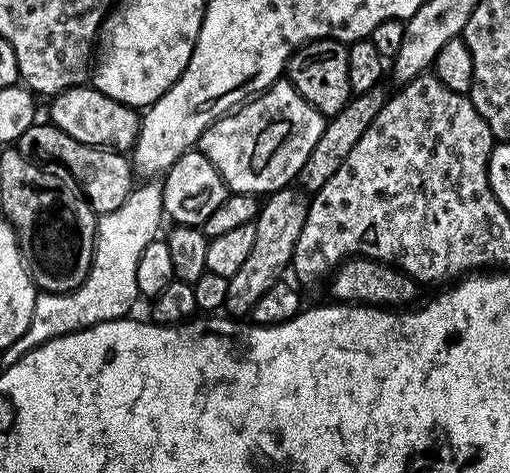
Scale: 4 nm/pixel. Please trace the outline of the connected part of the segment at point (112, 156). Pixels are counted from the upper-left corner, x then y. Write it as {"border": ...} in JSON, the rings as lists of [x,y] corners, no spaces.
{"border":[[[51,121],[33,123],[30,129],[26,129],[26,133],[22,133],[18,141],[18,149],[31,160],[40,157],[36,156],[40,154],[57,159],[61,163],[59,166],[71,176],[97,216],[118,209],[118,205],[122,205],[122,201],[130,197],[134,186],[134,167],[127,154],[106,147],[86,145],[82,141],[74,141],[70,133],[62,133],[62,129],[55,127]]]}

